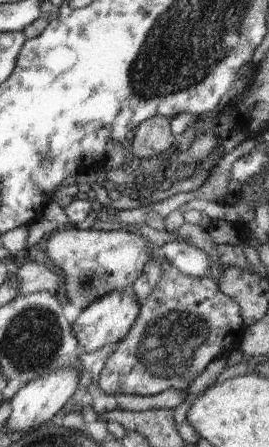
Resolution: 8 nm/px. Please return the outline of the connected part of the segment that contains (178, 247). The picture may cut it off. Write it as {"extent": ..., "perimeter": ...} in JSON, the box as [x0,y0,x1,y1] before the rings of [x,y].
{"extent":[160,240,211,277],"perimeter":[[[177,240],[164,243],[160,249],[167,261],[175,265],[182,273],[192,277],[207,275],[211,261],[209,255],[201,249],[188,242]]]}

